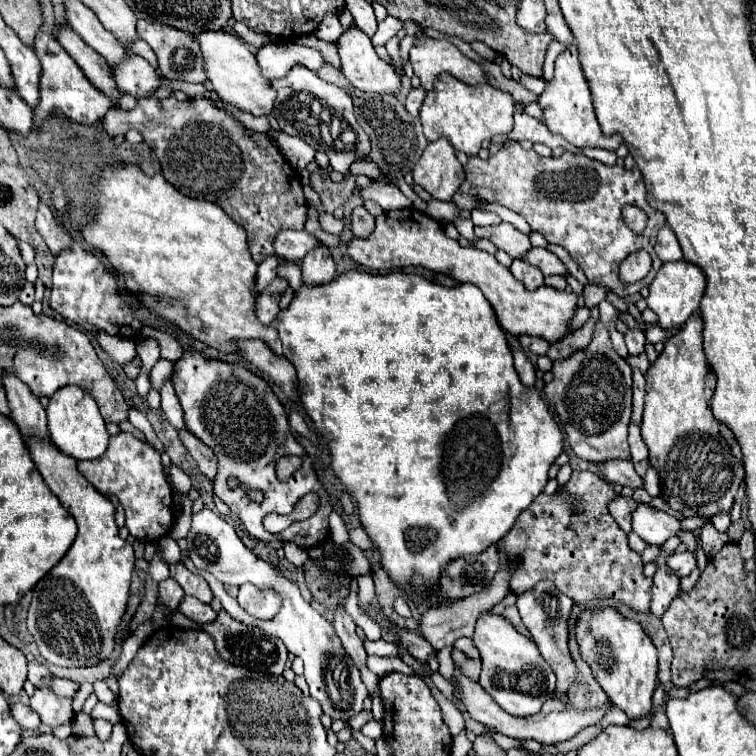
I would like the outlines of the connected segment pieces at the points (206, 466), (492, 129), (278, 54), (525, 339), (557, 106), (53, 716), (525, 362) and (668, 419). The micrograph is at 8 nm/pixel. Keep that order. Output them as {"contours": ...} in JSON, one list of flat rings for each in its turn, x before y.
{"contours":[[[178,430,180,434,180,440,182,444,188,448,188,452,192,454,192,458,198,462,198,468,200,472,206,476,206,478,214,478,216,476,216,456,210,448,206,448,192,432,188,430]],[[442,72,434,82,432,92,426,94,426,100,420,108,420,122,428,140,448,138,456,150,462,150,468,156,478,156,482,142,490,140,496,134,508,134,514,128,512,114,514,100,508,92,502,92,490,84,468,86]],[[272,42,262,46,258,50,256,60,258,66,262,68,262,74,268,80,286,76,286,72,290,72,294,64,304,64,314,72,326,64,324,56,318,50,300,44,286,44,286,42]],[[518,336,518,342,524,350,530,350,538,356,544,356,550,348,550,342,544,340,544,338,538,338,538,336]],[[570,44,570,48,566,48,558,58,556,58,556,70,554,70,554,78,550,80,550,84,546,86,546,90,540,94,538,104,544,110,544,118,546,118,546,126,550,132,564,136,572,146,578,148,604,148,604,150,618,150,618,146,622,144,622,138,612,134,612,136,604,136,600,130,600,124,596,120,594,108,592,108,592,96,586,84,586,78,582,74,580,62,578,62,578,48,574,44]],[[44,680,42,684,36,686,36,692,30,696,30,708,40,714,42,722,56,728,62,724,70,724,74,718,72,710,72,698,62,698,56,696,50,690,50,682]],[[520,348,514,350,512,354,514,354,514,366,516,366,516,370,518,370,522,382,524,382,526,386,532,386,534,380,536,380,536,378,534,378,534,364,526,358,526,354,524,354]],[[694,312,694,316,686,320,680,332,676,332,666,340,662,354,644,374,646,404,644,404,644,416,642,416,642,438,650,450,650,464,658,470,662,498,668,502,672,510,682,512,686,518,690,516,712,518,720,512,730,512,738,486,744,480,740,444,738,440,734,440,734,434,730,432,730,428,726,428,726,424,714,418,710,408,716,376,714,376,714,370,710,370,702,350,702,328,704,328,702,316,700,312]]]}

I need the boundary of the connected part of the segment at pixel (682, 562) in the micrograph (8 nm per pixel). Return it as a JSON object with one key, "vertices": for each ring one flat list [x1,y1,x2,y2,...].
{"vertices":[[682,552,682,554,672,554,668,560,668,568,676,574,676,576,688,576,696,566,696,556,692,552]]}

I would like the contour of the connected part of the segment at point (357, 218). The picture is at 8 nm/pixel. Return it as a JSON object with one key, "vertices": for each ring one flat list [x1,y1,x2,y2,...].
{"vertices":[[364,206,354,208,352,212,352,232,356,238,366,238,370,236,370,230,374,230,374,216,370,216,370,212,366,212]]}

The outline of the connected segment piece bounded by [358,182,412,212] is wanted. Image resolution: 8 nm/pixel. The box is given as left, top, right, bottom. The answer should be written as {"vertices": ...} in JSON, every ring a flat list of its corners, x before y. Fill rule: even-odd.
{"vertices":[[372,182,370,188,362,188,358,192,362,196,362,200,374,200,378,202,386,212,390,210,402,210,402,208,410,208,412,202,396,188,396,186,384,186,378,182]]}

